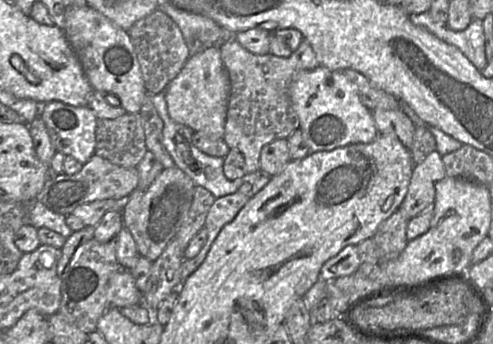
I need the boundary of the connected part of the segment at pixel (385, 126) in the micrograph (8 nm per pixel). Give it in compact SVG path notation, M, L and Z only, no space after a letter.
M371 110L379 133L395 135L406 147L413 143L417 124L400 110Z

